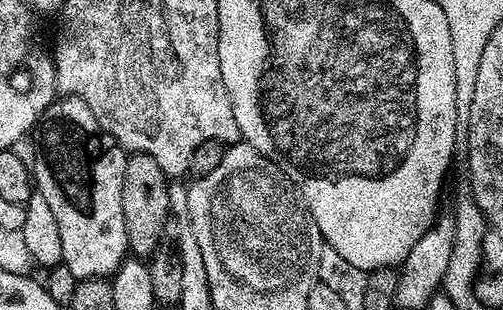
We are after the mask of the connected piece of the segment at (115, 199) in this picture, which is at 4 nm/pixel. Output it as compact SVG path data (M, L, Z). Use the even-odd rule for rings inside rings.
M72 94L56 97L55 101L47 107L45 122L48 126L43 131L38 131L39 139L35 142L35 162L33 161L33 182L37 187L37 193L45 196L45 200L49 200L49 208L53 208L53 216L57 216L57 228L61 228L61 256L63 257L62 265L69 268L69 272L73 272L73 276L77 280L85 278L105 278L110 279L119 266L128 257L127 237L125 236L125 216L121 212L121 184L125 176L125 164L128 155L122 146L116 142L112 134L107 134L101 128L101 124L97 124L97 116L93 116L93 112L89 112L89 104L85 104L85 100L81 100Z

